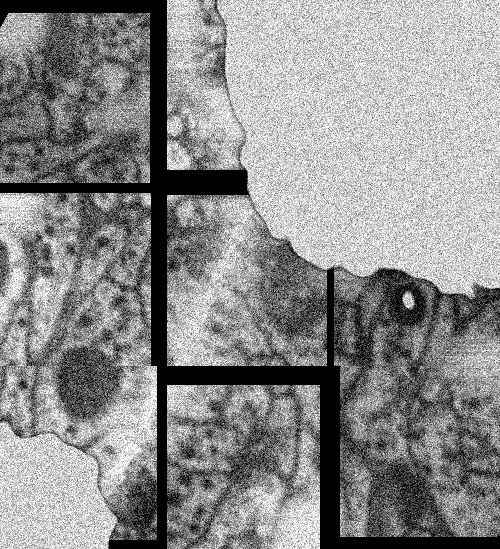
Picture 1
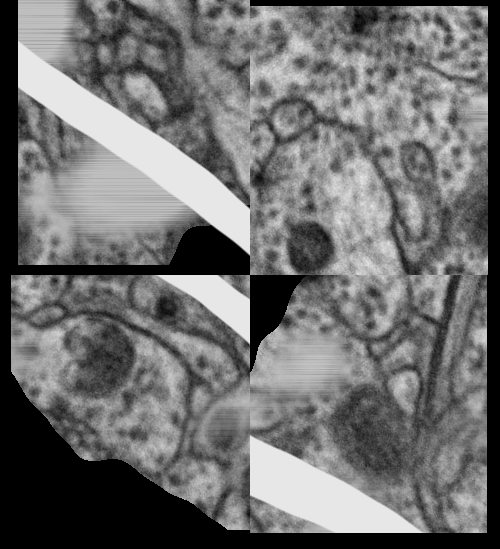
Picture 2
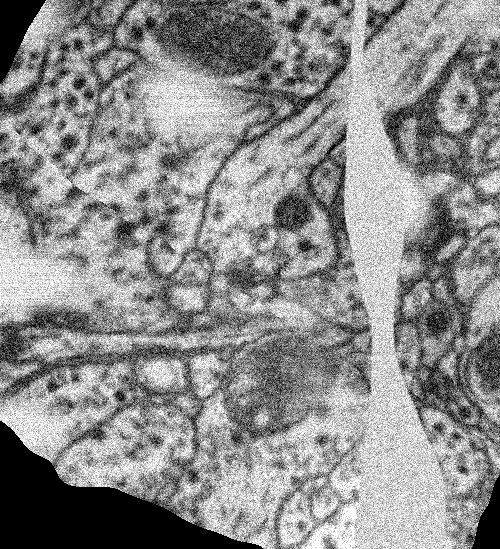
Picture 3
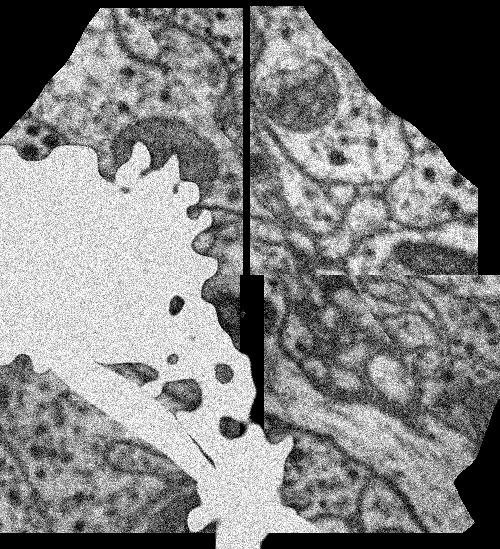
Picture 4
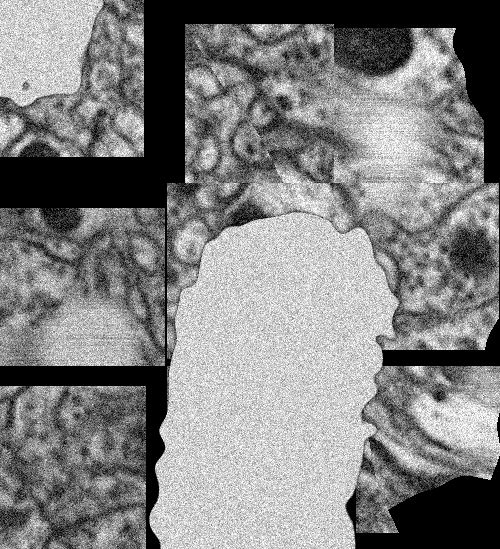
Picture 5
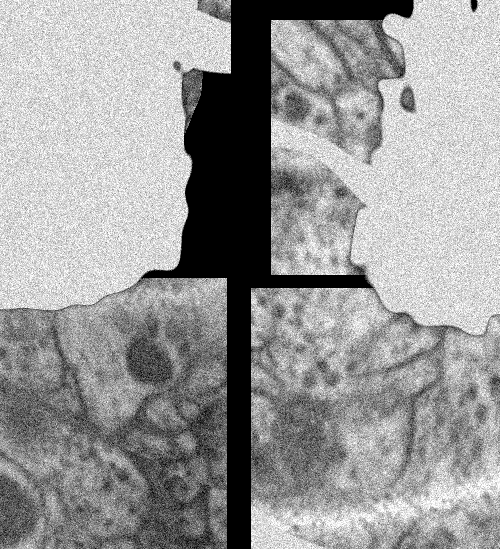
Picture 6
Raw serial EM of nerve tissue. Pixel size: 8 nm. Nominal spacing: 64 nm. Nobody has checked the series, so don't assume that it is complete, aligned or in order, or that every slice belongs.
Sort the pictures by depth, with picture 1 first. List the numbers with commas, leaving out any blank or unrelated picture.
1, 5, 6, 2, 4, 3

